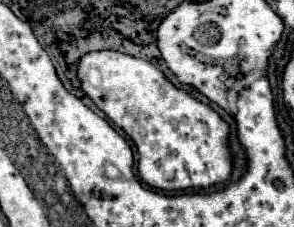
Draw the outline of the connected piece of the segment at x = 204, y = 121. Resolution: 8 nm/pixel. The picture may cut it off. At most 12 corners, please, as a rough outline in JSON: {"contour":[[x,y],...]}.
{"contour":[[87,53],[83,91],[161,191],[233,169],[229,123],[161,69]]}

